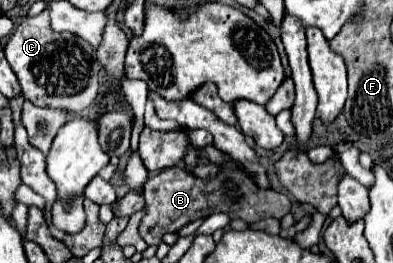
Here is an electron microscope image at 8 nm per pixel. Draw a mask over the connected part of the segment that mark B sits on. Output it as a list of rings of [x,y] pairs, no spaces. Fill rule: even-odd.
[[[180,166],[164,168],[144,184],[144,198],[148,212],[140,224],[140,236],[146,240],[146,244],[160,244],[164,234],[178,232],[184,224],[214,212],[226,212],[230,218],[242,218],[248,224],[264,218],[280,220],[290,212],[290,200],[286,194],[272,188],[260,188],[244,172],[234,168],[220,170],[214,180],[200,180]]]

